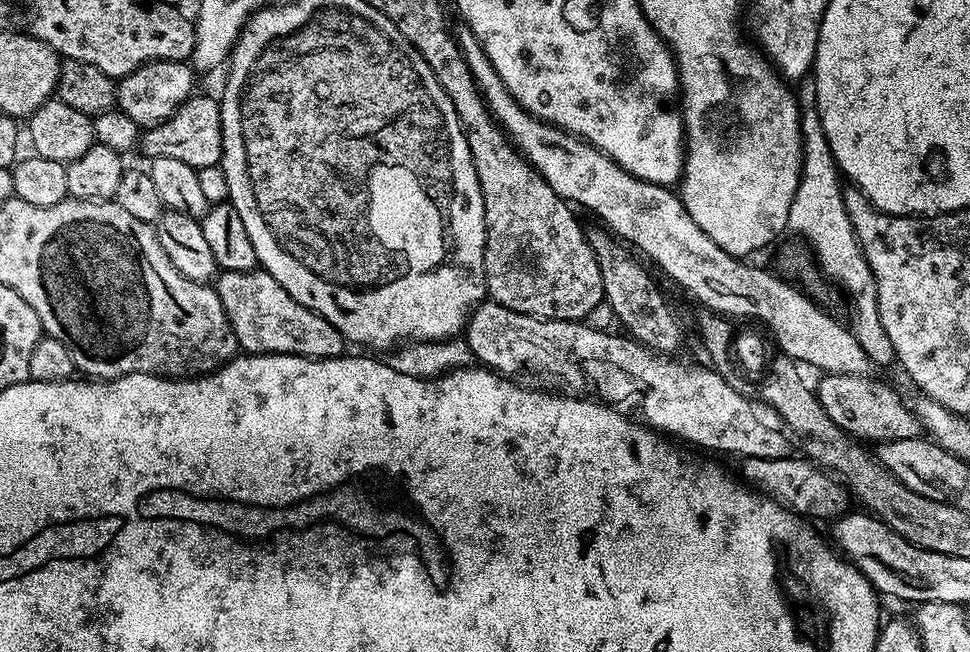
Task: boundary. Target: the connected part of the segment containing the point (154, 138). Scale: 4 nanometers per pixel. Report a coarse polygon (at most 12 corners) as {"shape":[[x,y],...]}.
{"shape":[[189,96],[141,131],[145,158],[197,170],[219,164],[217,97]]}

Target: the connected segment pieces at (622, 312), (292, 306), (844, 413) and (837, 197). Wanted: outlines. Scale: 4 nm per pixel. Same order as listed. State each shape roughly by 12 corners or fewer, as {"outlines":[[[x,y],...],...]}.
{"outlines":[[[587,229],[604,300],[621,329],[654,352],[679,353],[680,324],[637,257]],[[271,274],[214,287],[248,354],[343,356],[326,318]],[[833,372],[814,391],[849,437],[921,435],[909,401],[872,374]],[[816,81],[798,84],[802,170],[796,231],[852,299],[870,362],[897,363],[874,274],[846,214]]]}

